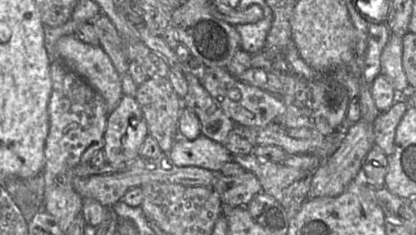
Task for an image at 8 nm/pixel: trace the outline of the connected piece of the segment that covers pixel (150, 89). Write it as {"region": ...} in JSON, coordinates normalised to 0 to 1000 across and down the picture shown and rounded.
{"region":[[[358,328],[329,370],[322,409],[349,498],[361,570],[389,647],[413,630],[428,566],[428,515],[440,460],[404,328]]]}

